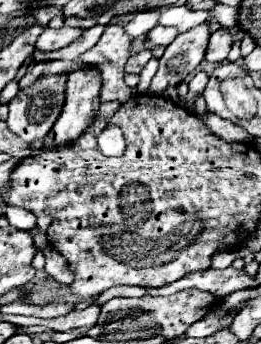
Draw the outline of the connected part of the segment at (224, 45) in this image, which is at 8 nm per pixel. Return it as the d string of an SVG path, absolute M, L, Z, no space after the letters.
M217 30L211 34L211 42L209 42L209 48L207 48L207 54L205 54L205 60L207 62L215 62L215 64L221 64L229 50L231 50L231 36L227 30Z

